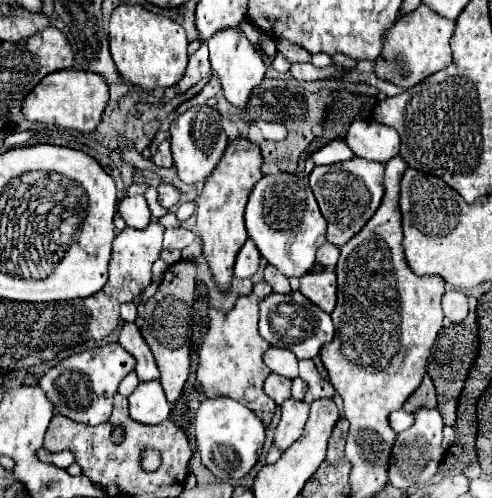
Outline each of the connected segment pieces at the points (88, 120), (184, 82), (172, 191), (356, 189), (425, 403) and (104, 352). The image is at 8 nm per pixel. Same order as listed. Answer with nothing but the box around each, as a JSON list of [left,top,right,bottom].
[[22,70,108,132],[170,42,210,92],[158,184,180,208],[310,158,384,246],[404,374,436,412],[38,344,136,426]]

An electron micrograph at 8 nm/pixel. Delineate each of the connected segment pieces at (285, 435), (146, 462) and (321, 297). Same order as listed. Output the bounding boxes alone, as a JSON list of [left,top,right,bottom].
[[274,398,308,450],[142,450,160,470],[300,272,336,312]]

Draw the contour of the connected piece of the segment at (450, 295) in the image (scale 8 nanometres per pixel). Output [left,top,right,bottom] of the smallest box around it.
[442,290,468,322]

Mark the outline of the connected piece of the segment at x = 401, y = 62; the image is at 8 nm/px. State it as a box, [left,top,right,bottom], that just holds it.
[374,4,454,88]

